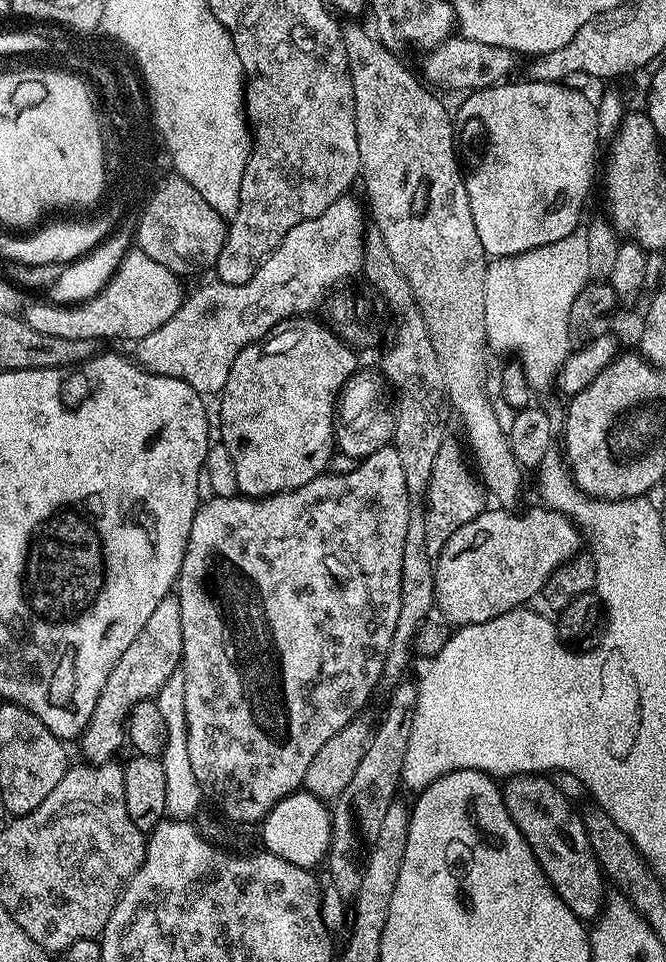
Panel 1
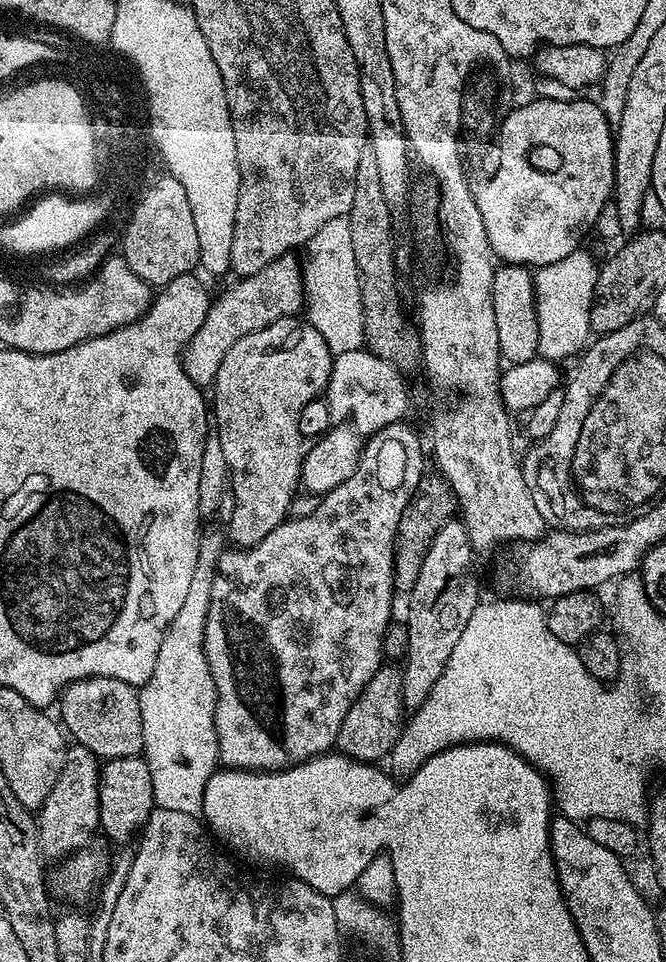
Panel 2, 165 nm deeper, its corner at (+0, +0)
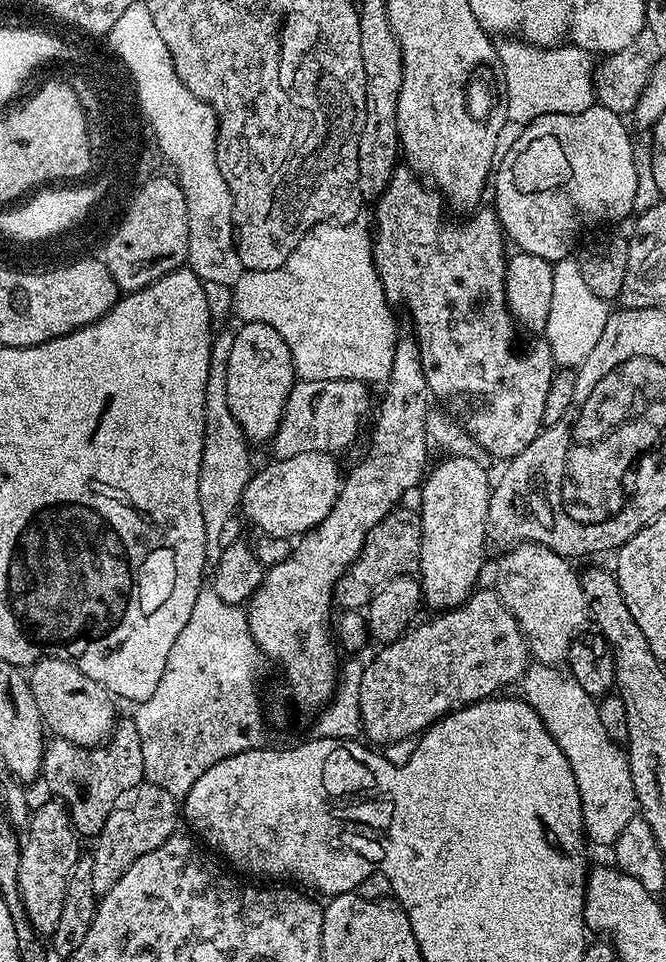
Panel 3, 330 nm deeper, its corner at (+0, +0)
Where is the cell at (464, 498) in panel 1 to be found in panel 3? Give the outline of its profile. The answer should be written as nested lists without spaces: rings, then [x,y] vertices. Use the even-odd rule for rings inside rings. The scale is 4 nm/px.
[[[397,506],[388,513],[386,518],[374,528],[368,535],[368,541],[364,544],[363,550],[360,551],[360,559],[352,565],[351,569],[344,575],[343,580],[336,585],[336,595],[334,597],[337,605],[342,605],[345,609],[359,609],[361,606],[368,606],[372,597],[381,587],[390,581],[415,573],[420,566],[420,547],[422,546],[422,522],[420,513],[415,507],[404,508]]]

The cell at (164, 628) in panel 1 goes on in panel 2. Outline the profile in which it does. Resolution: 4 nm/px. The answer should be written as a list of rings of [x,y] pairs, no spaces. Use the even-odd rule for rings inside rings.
[[[73,743],[65,751],[64,765],[58,774],[58,782],[54,782],[54,790],[46,798],[46,802],[39,808],[36,816],[36,839],[38,852],[41,857],[49,856],[52,862],[85,847],[84,844],[92,836],[92,831],[97,831],[100,823],[100,770],[102,764],[98,757],[80,743]]]

